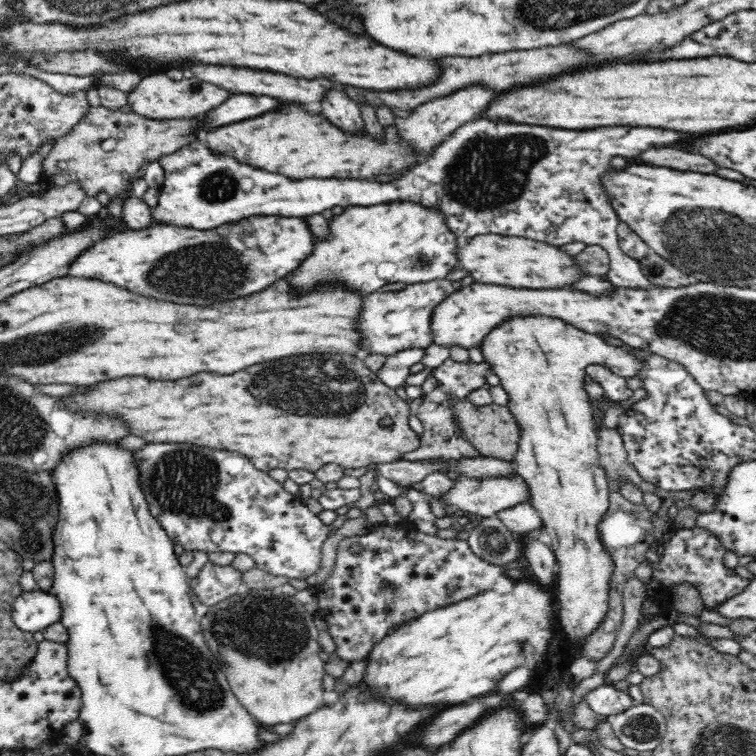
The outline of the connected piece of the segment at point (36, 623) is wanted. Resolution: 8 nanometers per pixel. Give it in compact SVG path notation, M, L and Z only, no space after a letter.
M24 591L14 599L11 614L14 624L24 632L42 632L51 624L60 622L62 607L56 595L44 591Z

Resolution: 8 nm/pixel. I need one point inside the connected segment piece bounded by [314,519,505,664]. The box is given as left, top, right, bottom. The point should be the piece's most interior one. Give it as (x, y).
(400, 573)

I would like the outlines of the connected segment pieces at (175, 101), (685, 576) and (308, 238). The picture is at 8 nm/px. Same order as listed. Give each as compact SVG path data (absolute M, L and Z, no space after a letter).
M164 74L156 76L146 76L138 82L138 86L127 93L127 104L132 108L132 112L145 119L168 120L178 118L192 118L198 114L206 114L212 108L220 106L226 98L230 98L230 92L224 88L216 88L214 84L202 82L198 78L190 80L170 80Z
M703 528L675 530L672 538L665 544L663 559L655 566L652 576L668 587L670 584L691 582L700 591L705 608L714 610L720 602L740 594L749 583L749 579L736 574L736 569L724 567L725 553L726 549L720 544L718 537Z
M251 216L203 231L166 225L130 229L96 240L74 258L68 272L176 304L228 302L267 289L300 266L314 248L315 236L305 219Z

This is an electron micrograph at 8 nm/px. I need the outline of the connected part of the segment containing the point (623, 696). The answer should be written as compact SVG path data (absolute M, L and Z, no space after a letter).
M606 684L586 694L585 701L596 714L606 718L624 712L635 704L633 698L626 691L620 691L612 685Z

